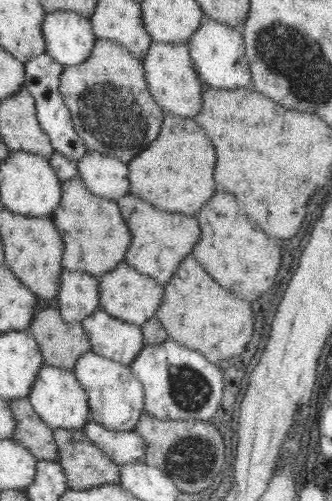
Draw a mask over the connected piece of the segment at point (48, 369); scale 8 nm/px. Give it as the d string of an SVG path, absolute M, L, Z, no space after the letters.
M43 364L35 374L31 392L28 394L35 412L52 429L82 430L91 421L88 408L87 393L71 370Z

